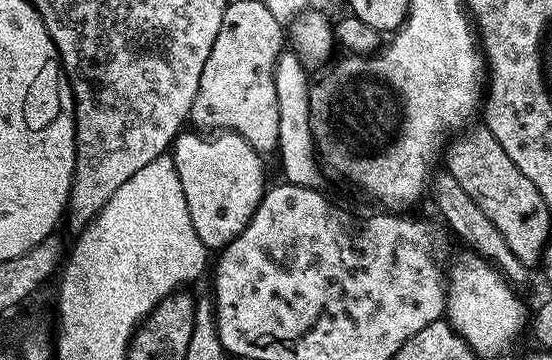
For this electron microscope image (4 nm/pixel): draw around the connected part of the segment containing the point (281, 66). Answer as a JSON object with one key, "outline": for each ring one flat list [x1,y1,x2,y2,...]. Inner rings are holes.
{"outline":[[287,48,279,55,275,65,275,87,277,88,277,104,281,124,279,125,279,149,277,157,283,161,283,178,295,186,316,185,319,178,320,163,317,161,317,151,311,137,311,96,308,67,294,50]]}

